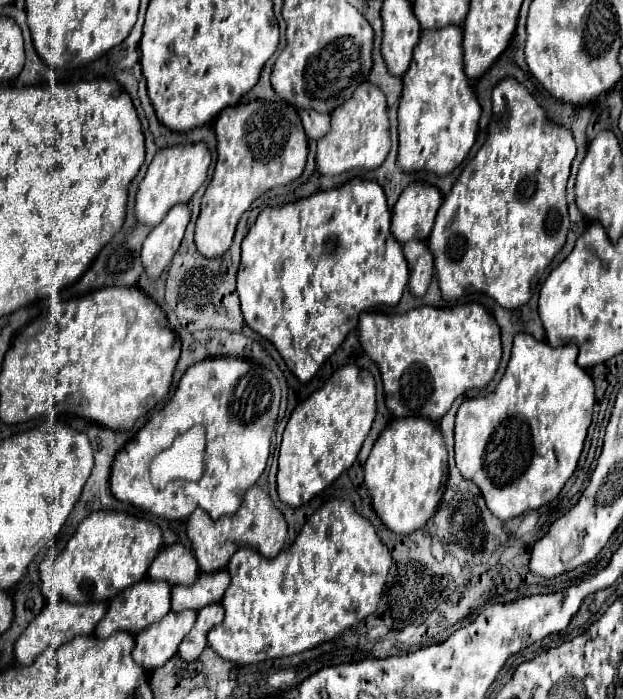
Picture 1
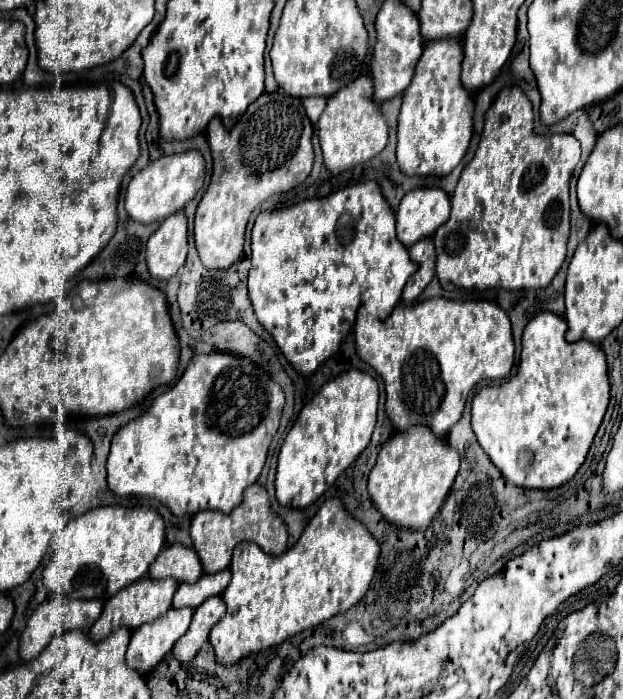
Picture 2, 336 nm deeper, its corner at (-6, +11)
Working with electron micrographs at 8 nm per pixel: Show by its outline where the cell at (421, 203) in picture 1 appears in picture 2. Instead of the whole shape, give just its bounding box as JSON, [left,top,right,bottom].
[397,187,449,247]

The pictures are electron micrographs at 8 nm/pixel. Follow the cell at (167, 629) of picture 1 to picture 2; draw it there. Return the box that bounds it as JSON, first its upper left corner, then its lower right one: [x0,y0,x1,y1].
[127,609,193,675]

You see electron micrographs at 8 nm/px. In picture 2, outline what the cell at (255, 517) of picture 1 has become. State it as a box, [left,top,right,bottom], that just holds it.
[191,485,287,573]

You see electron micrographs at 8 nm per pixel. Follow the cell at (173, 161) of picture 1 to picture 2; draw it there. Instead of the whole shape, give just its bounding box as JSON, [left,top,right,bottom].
[125,151,205,223]

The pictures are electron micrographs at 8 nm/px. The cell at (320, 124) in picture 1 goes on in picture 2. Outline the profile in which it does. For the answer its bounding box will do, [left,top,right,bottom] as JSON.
[303,97,327,125]

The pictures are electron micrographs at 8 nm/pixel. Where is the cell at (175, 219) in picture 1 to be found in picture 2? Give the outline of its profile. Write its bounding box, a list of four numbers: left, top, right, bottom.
[147,213,187,279]

